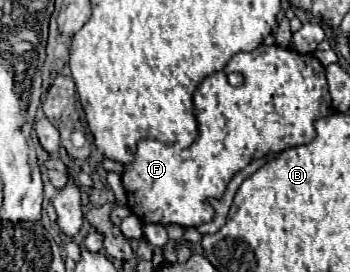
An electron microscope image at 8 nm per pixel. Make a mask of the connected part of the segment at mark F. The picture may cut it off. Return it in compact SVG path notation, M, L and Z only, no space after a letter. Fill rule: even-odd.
M258 46L252 52L238 52L228 60L224 70L206 76L192 98L194 118L198 122L198 138L190 148L178 150L170 144L162 144L158 140L140 140L134 160L124 164L122 186L128 196L130 210L144 224L178 224L182 228L200 226L204 222L214 220L216 210L206 204L206 198L222 198L228 182L236 172L248 166L256 158L264 158L270 152L284 150L286 146L306 144L314 138L314 122L326 114L332 114L332 100L326 84L326 70L312 54L300 54L280 46ZM230 72L238 72L244 76L242 86L230 86L226 76Z

